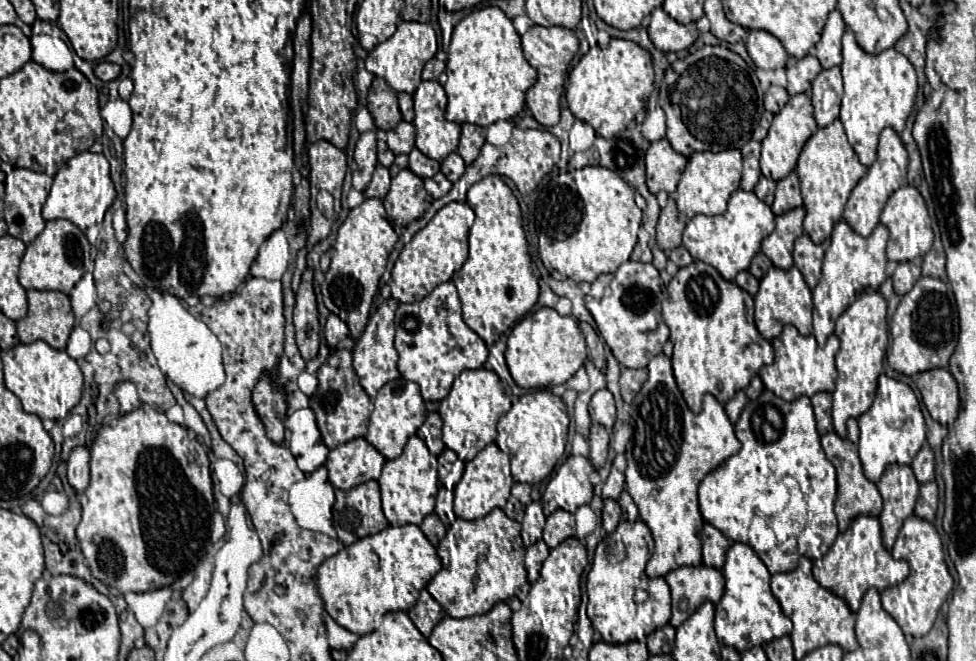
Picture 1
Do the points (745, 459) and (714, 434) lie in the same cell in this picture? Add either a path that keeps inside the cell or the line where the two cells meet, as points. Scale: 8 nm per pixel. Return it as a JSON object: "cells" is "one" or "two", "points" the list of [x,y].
{"cells":"two","points":[[704,522],[703,516],[699,511],[699,485],[709,473],[721,467],[727,459],[730,459],[741,450],[740,441],[735,437],[734,424]]}

